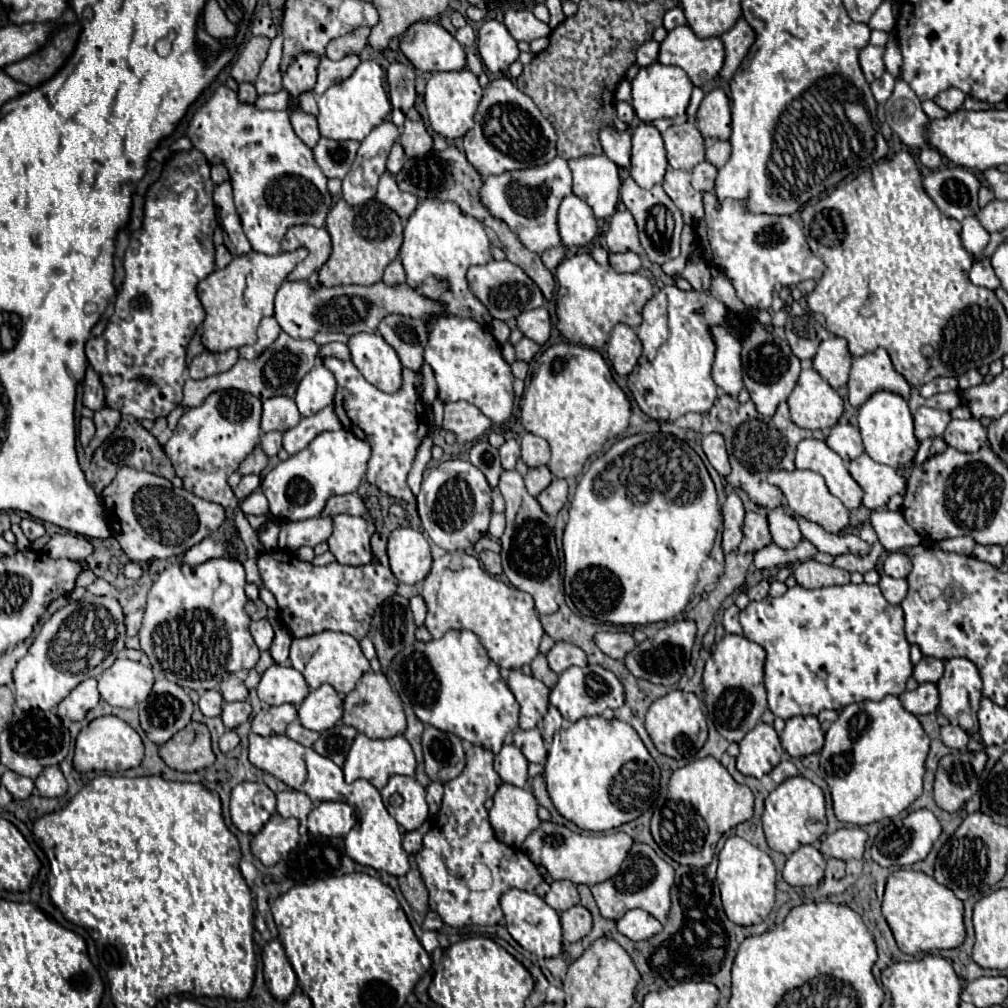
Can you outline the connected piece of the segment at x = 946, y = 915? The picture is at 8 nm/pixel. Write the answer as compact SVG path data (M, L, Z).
M896 870L888 876L886 892L882 898L882 914L904 954L930 952L942 948L956 948L964 942L964 906L954 892L938 884L932 876L914 870Z

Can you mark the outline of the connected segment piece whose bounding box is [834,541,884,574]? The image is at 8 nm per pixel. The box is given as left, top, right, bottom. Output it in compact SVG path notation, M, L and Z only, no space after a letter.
M877 541L872 544L868 556L856 556L856 554L840 554L834 558L834 566L842 568L842 570L848 570L848 572L868 572L870 568L876 566L880 554L884 551L882 545Z

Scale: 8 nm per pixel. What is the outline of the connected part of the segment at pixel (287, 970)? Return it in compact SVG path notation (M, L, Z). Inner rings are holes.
M272 940L262 948L264 980L276 1000L288 1000L296 988L296 972L286 958L280 940Z

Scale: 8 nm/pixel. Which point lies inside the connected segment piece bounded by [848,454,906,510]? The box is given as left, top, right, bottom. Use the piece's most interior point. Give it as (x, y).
(880, 482)

